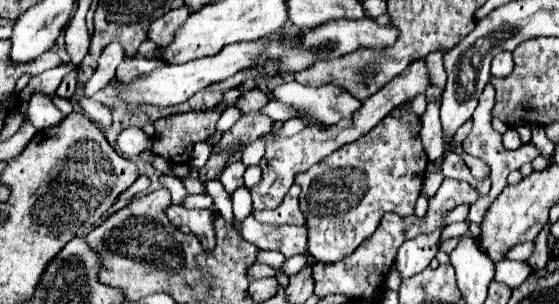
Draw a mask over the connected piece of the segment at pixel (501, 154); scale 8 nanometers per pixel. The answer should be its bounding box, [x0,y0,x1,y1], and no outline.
[462,84,540,224]

